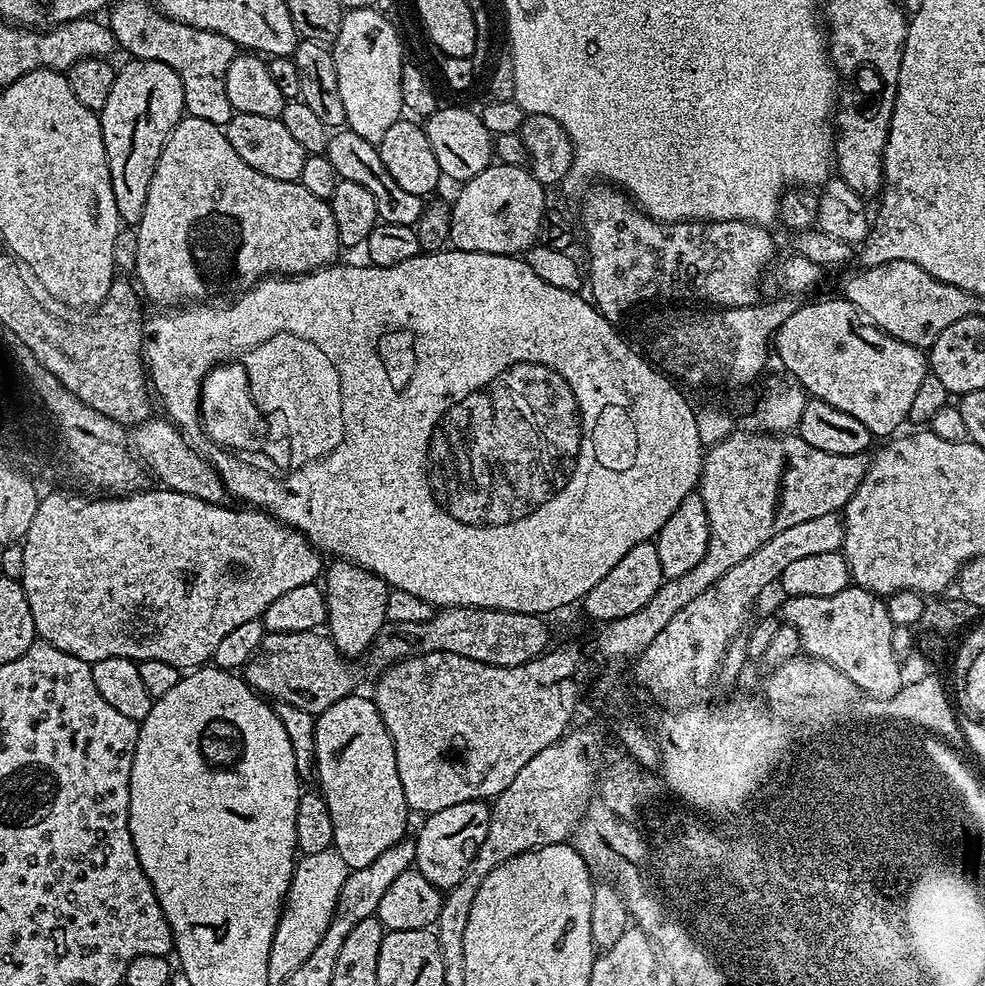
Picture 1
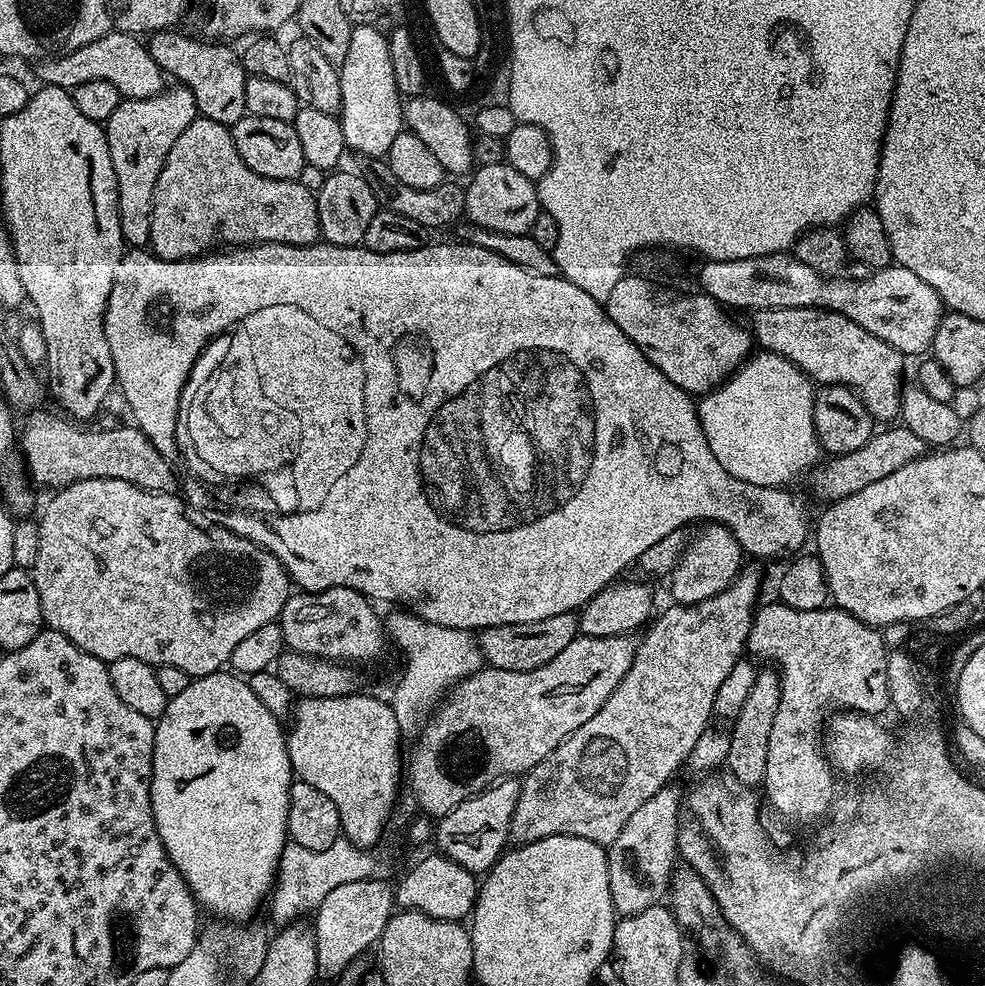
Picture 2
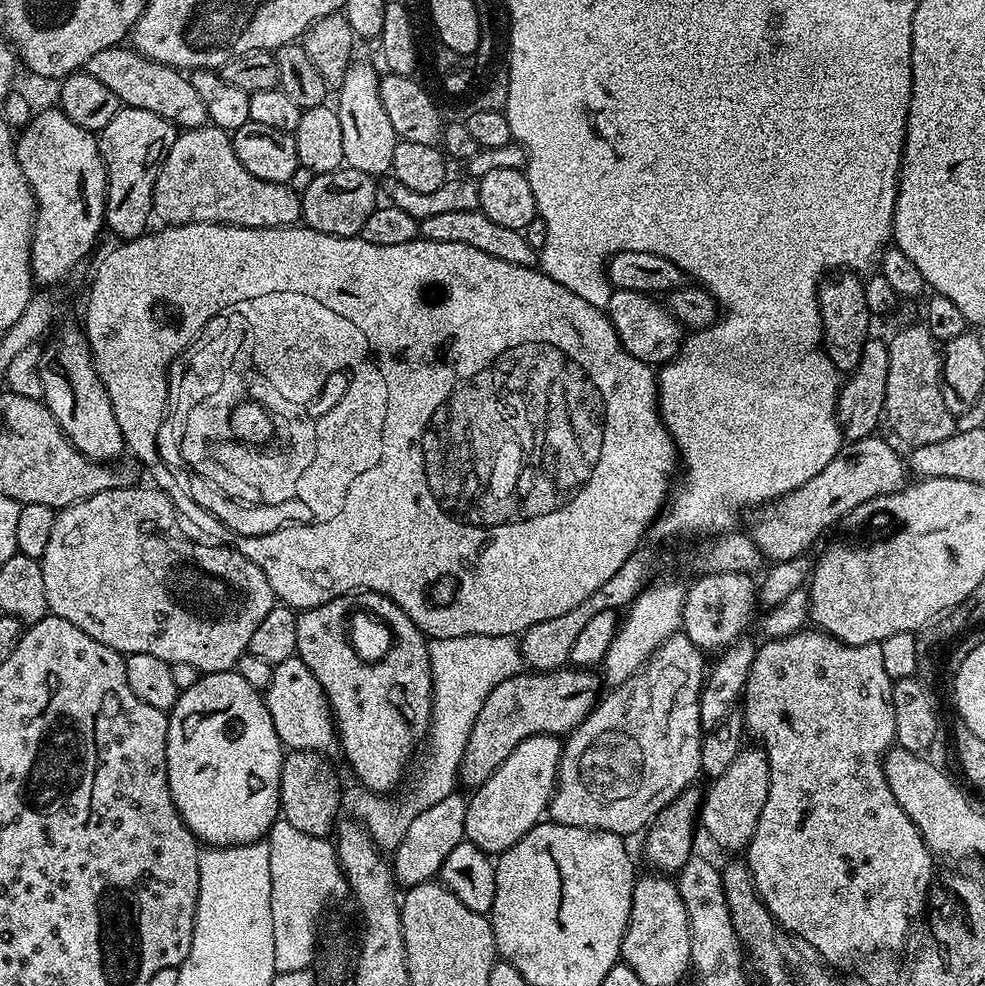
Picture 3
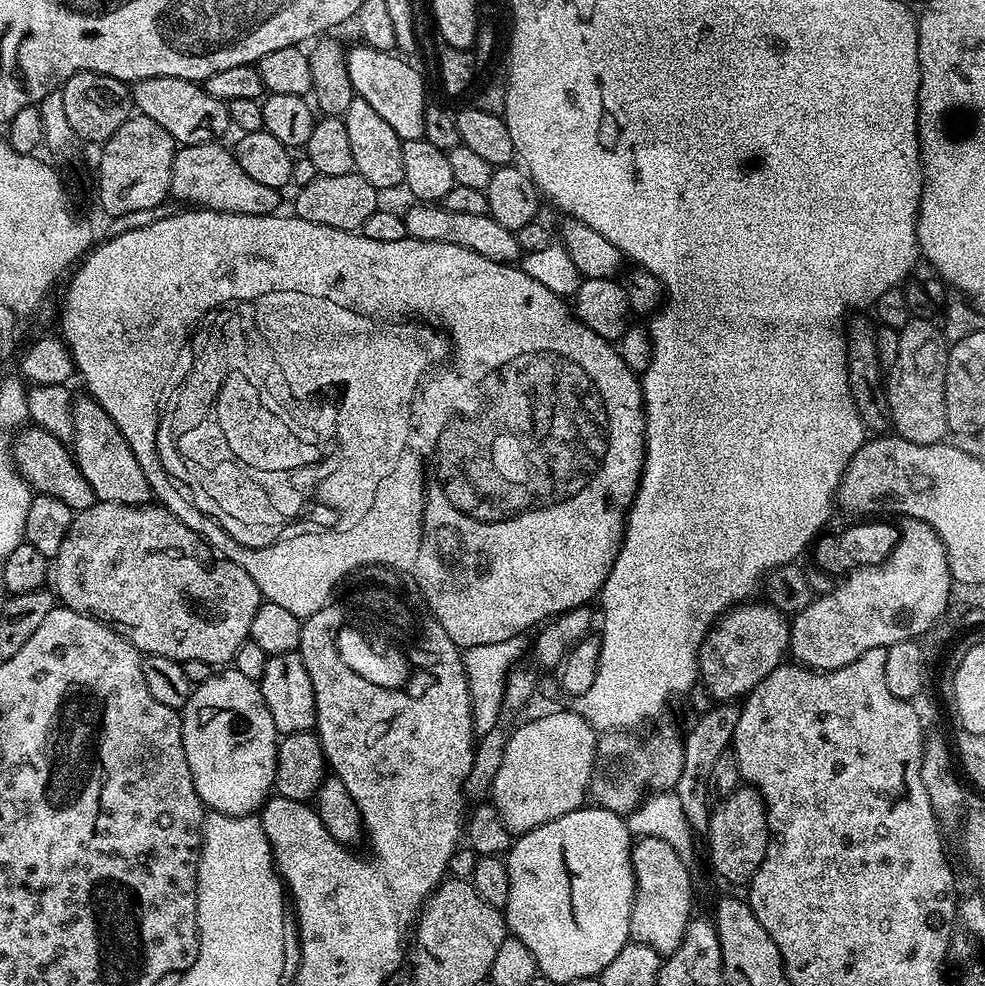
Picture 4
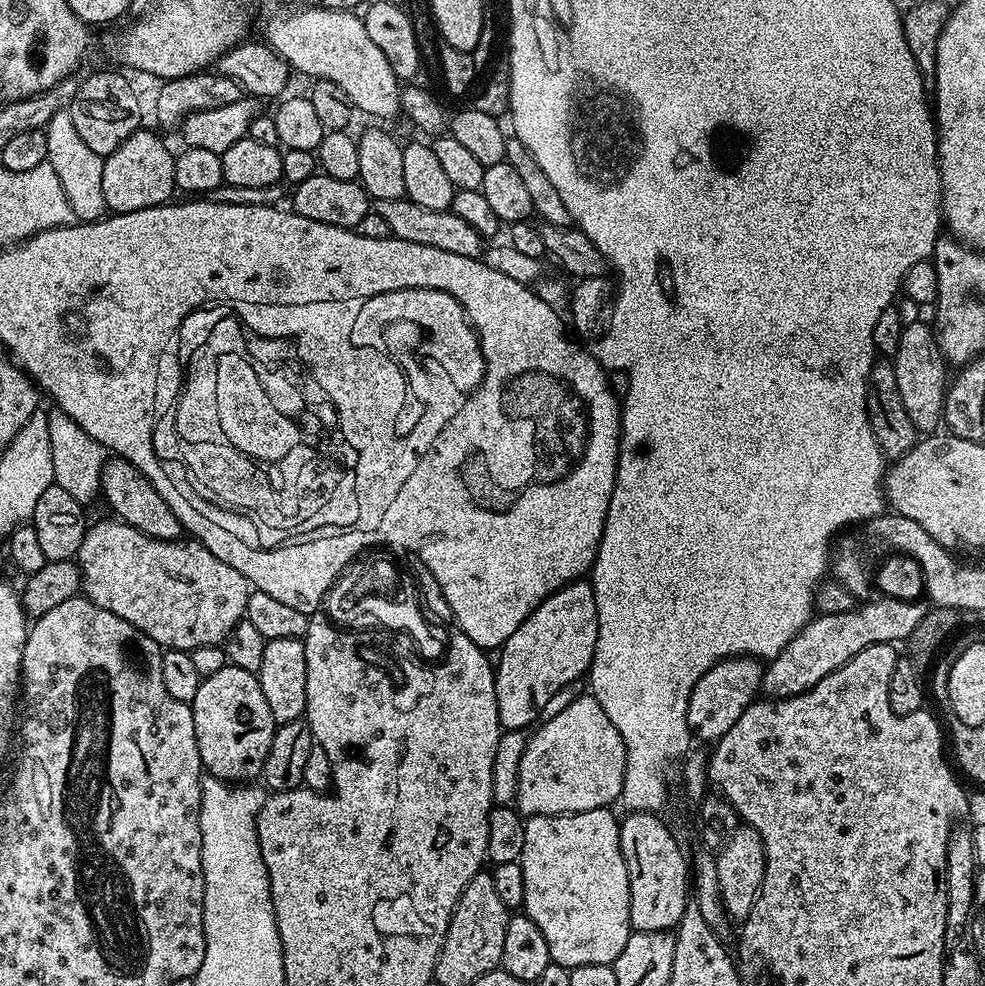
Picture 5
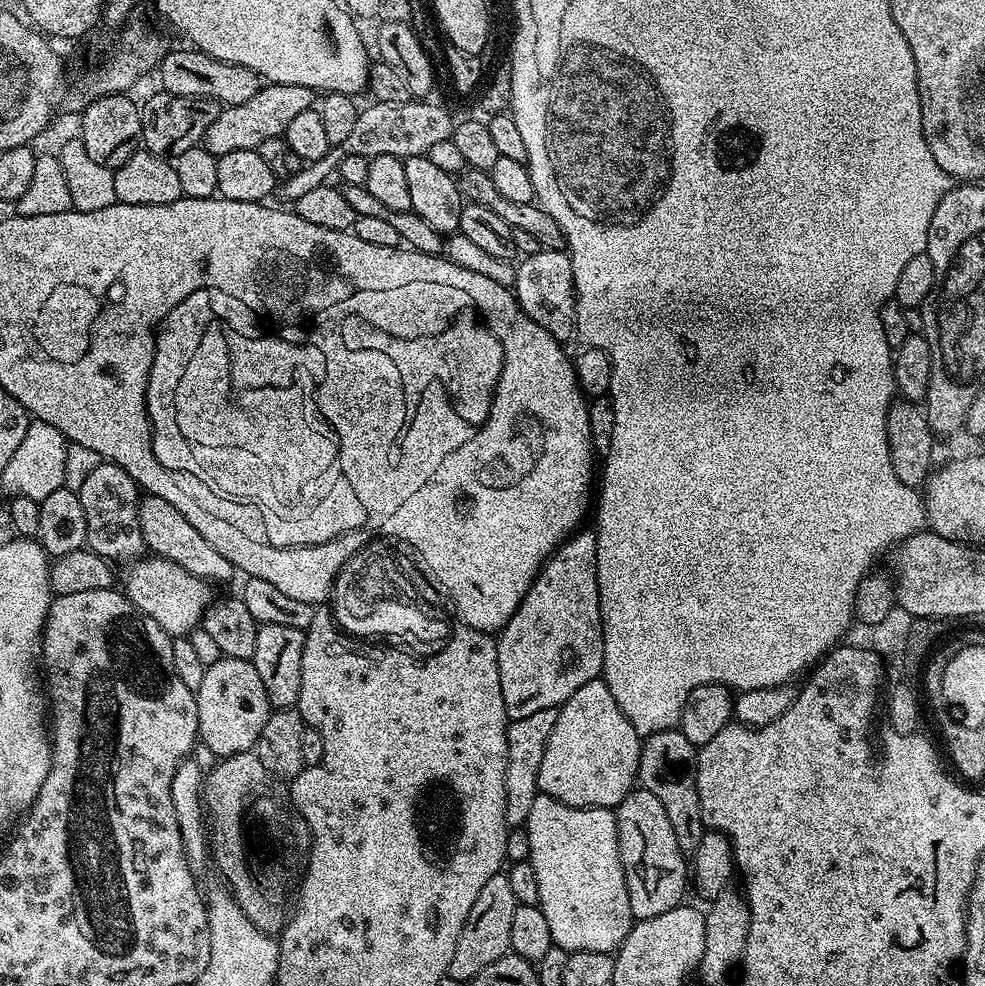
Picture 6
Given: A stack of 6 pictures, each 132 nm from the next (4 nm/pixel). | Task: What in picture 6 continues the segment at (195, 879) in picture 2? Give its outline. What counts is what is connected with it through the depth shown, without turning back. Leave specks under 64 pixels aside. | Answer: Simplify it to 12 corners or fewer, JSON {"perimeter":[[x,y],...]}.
{"perimeter":[[223,657],[198,686],[198,740],[255,749],[270,705],[251,660]]}

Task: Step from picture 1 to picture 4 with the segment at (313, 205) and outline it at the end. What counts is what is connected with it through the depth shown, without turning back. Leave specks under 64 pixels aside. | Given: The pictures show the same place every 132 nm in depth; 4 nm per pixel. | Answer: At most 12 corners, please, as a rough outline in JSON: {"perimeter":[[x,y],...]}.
{"perimeter":[[223,143],[177,147],[170,192],[210,212],[270,216],[281,193]]}

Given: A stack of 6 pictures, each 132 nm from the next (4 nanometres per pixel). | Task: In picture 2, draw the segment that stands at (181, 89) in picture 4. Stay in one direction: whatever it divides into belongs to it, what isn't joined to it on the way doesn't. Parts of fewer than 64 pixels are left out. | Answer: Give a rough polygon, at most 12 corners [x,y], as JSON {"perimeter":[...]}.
{"perimeter":[[130,32],[39,61],[41,85],[157,96],[166,74]]}

